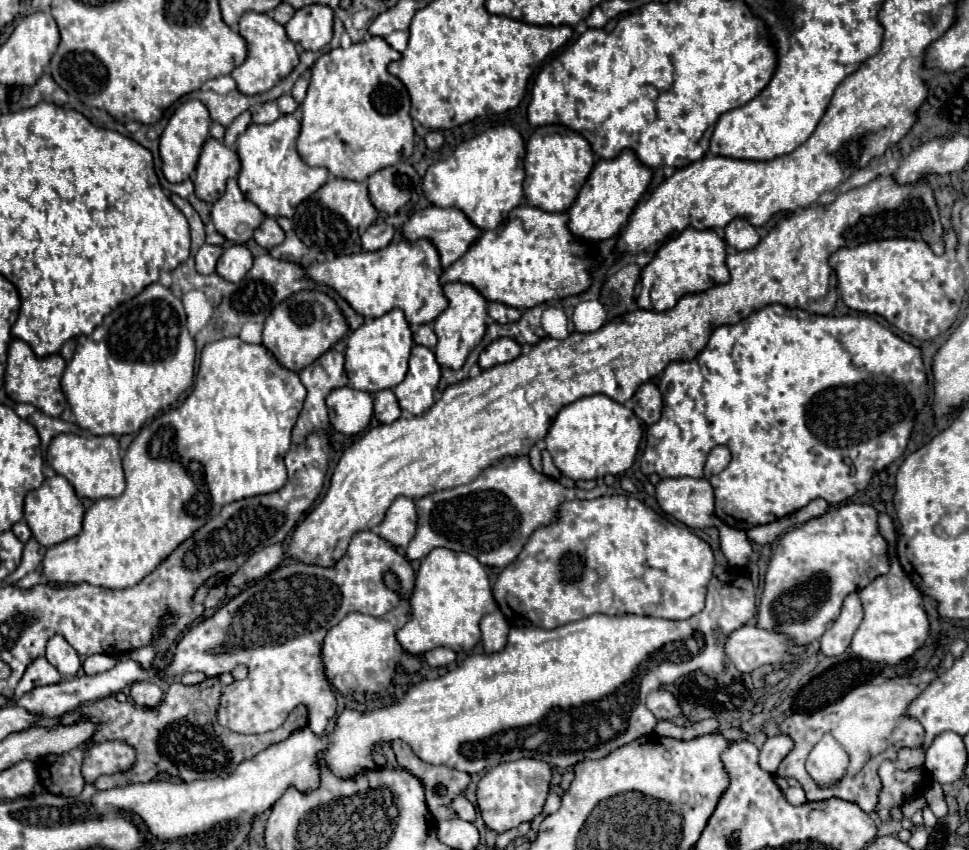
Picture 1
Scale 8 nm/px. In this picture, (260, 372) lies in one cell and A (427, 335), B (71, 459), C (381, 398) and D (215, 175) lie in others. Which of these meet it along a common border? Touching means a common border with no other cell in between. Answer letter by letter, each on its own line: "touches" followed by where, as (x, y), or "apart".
A: apart
B: touches (124, 482)
C: apart
D: apart

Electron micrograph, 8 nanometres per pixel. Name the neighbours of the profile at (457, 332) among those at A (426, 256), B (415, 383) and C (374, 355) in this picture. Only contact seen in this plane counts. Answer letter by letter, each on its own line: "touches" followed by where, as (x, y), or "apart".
A: touches (444, 309)
B: touches (436, 359)
C: apart

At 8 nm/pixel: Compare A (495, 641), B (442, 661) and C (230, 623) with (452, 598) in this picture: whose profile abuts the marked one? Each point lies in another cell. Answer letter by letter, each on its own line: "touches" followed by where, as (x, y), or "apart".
A: touches (481, 619)
B: touches (441, 646)
C: touches (414, 584)

